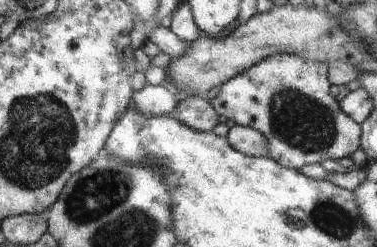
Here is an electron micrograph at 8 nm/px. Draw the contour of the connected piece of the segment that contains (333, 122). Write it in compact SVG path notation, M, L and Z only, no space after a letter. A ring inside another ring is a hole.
M279 54L223 83L219 86L220 91L216 97L210 99L210 103L219 115L224 115L235 124L257 129L267 137L268 157L277 160L285 168L297 170L309 164L322 163L326 159L338 161L342 157L350 157L359 148L361 129L342 109L338 109L334 99L328 95L330 83L327 79L327 67L323 62L310 62L298 56Z

